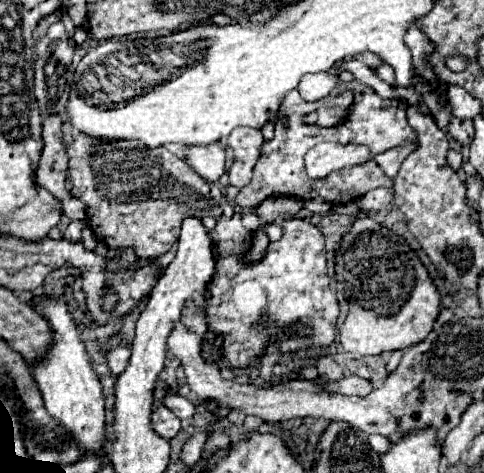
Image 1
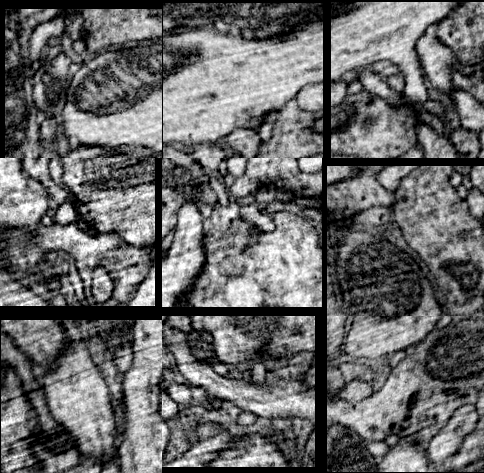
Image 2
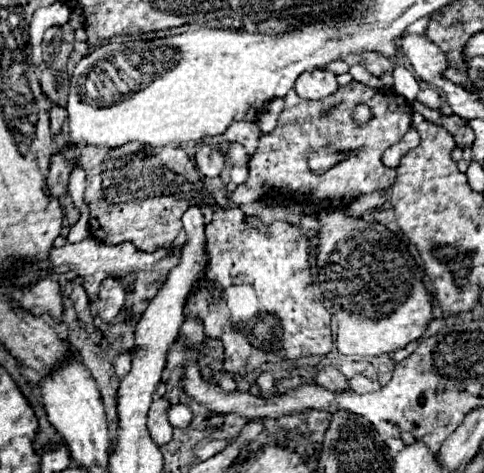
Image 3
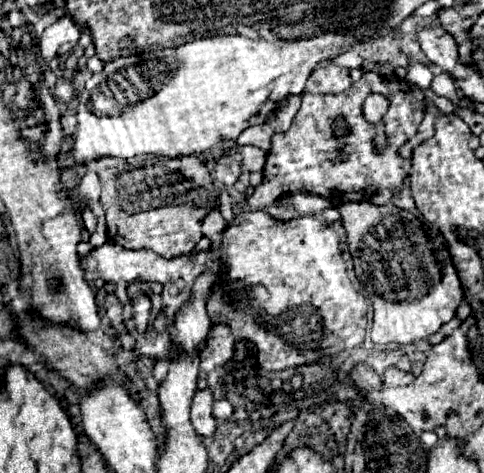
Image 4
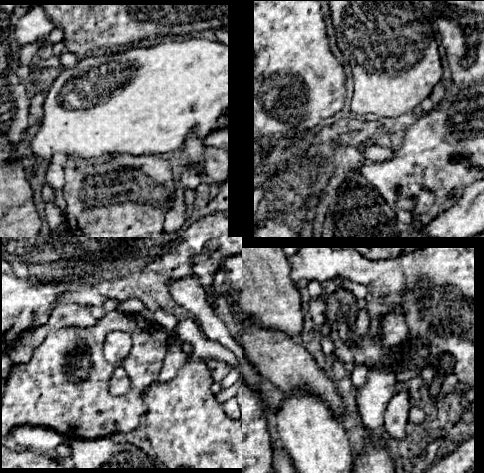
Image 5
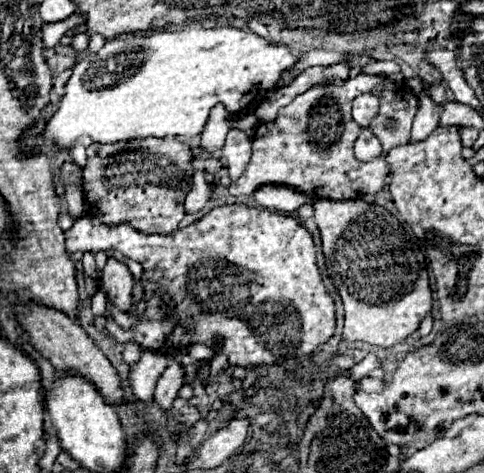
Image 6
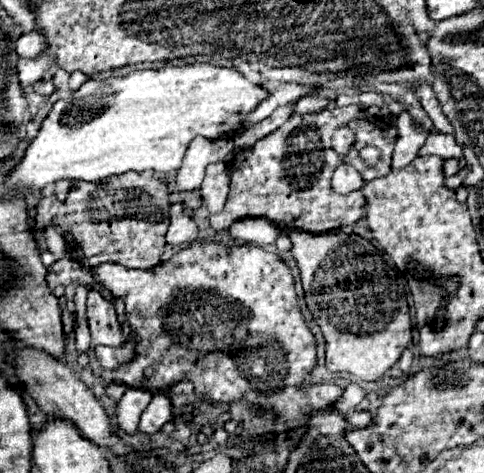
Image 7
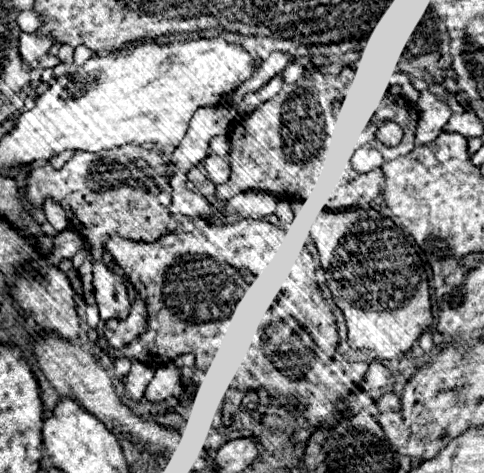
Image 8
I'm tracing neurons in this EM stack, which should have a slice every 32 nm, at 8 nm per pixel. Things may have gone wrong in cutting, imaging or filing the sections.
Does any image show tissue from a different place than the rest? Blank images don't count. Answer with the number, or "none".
none

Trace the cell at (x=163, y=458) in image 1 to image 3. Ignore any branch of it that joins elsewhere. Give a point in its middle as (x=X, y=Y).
(x=137, y=463)

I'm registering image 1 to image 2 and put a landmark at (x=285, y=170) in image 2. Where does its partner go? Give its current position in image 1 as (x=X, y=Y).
(x=292, y=176)

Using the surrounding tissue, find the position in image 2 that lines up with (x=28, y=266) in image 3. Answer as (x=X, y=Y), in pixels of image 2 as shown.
(x=23, y=244)

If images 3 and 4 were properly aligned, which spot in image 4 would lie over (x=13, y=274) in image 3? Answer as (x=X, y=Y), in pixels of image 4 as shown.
(x=43, y=284)

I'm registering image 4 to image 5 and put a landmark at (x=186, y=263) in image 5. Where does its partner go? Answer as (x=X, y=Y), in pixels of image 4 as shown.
(x=436, y=20)

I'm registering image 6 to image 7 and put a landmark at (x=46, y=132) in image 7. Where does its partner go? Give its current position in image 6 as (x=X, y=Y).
(x=67, y=95)

